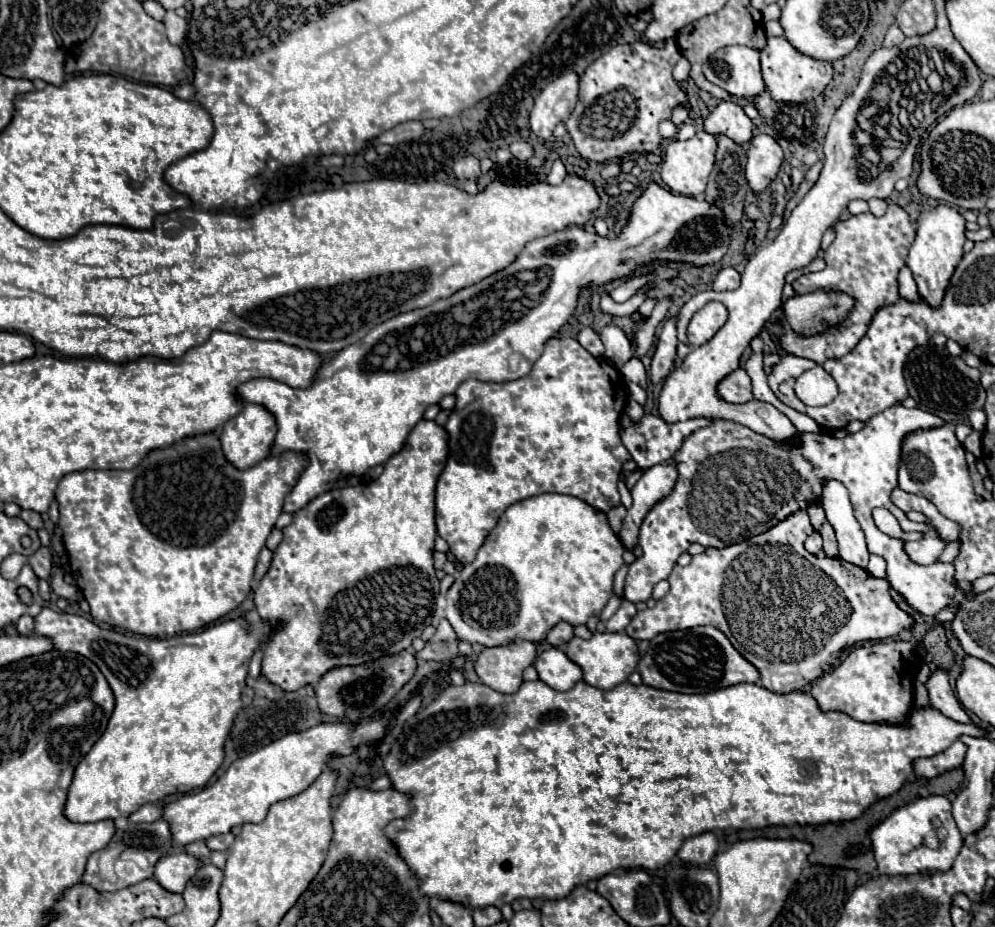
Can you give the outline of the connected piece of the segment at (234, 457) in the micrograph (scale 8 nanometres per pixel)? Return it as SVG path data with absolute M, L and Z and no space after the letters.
M247 403L237 417L233 417L229 423L225 423L225 427L219 429L219 441L225 459L237 469L251 469L269 455L269 447L273 443L275 431L277 427L273 415L269 415L269 411L265 411L265 407L261 405Z

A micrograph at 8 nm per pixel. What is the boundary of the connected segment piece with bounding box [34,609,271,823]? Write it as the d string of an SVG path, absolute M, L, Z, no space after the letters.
M43 609L34 618L34 622L35 633L43 635L43 637L49 637L53 641L55 649L73 651L73 653L79 653L79 655L91 659L101 669L101 673L105 675L105 679L107 679L107 683L109 683L109 687L115 695L115 709L113 709L113 715L107 723L107 729L103 731L99 741L91 747L91 751L81 759L81 763L75 769L73 781L69 785L63 815L73 823L95 823L95 821L107 821L107 819L119 819L119 817L127 819L129 815L133 815L135 811L139 811L147 803L161 801L161 799L165 799L167 795L173 795L173 793L189 793L193 789L203 787L211 779L211 775L219 769L219 765L223 763L223 745L225 745L225 739L231 731L233 719L235 719L237 711L241 709L241 689L245 687L249 659L261 647L263 639L271 631L269 623L253 625L247 619L237 619L237 621L219 621L219 623L209 625L209 627L197 631L197 633L185 633L185 635L175 635L175 637L167 637L167 639L145 639L145 637L137 637L137 635L123 635L123 633L113 631L111 627L101 627L101 625L97 625L97 623L85 619L85 617L69 615L69 613L57 613L53 609Z

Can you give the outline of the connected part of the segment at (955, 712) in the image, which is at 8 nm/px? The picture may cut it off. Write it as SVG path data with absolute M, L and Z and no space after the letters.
M937 667L935 671L931 671L925 687L929 691L931 707L939 709L943 715L947 715L953 721L971 723L971 719L967 717L967 713L963 711L963 707L959 705L959 701L953 695L951 685L949 685L949 679L947 679L947 671L943 667Z

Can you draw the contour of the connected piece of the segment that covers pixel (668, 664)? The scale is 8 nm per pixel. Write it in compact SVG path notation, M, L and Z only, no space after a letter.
M709 625L653 637L647 653L639 659L637 671L645 685L677 693L709 693L719 687L759 681L759 671L737 653L719 629Z

